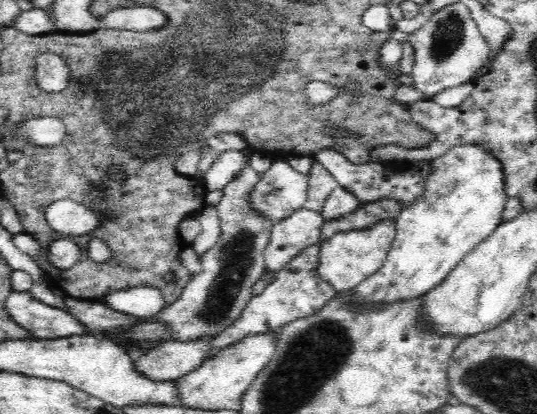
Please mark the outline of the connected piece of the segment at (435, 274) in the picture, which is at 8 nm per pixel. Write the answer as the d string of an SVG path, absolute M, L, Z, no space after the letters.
M460 145L447 156L434 159L433 166L437 166L437 174L428 178L429 194L425 194L423 202L417 202L417 206L409 205L409 210L402 209L399 218L396 218L396 235L383 266L343 295L342 308L371 312L373 308L384 308L386 305L399 304L400 301L423 297L440 285L477 245L500 226L508 197L501 163L491 153L477 145Z

